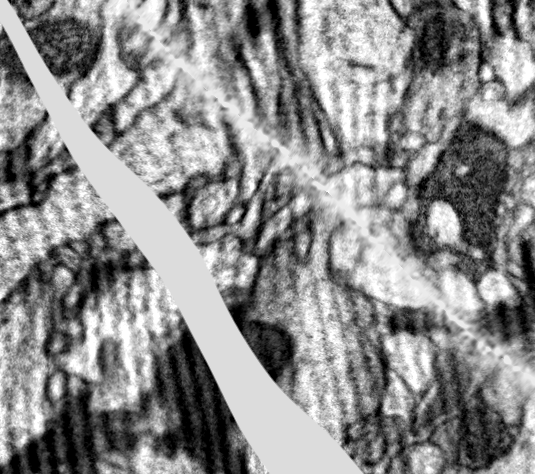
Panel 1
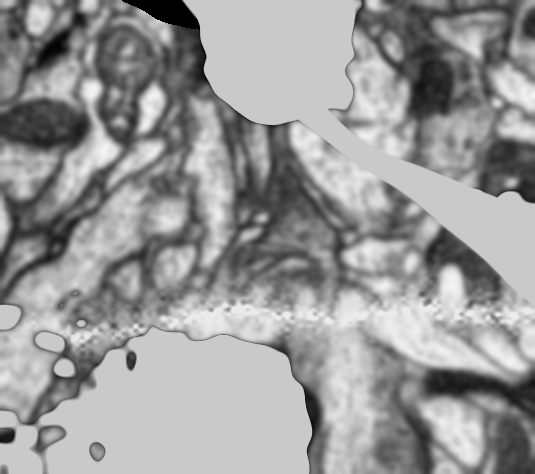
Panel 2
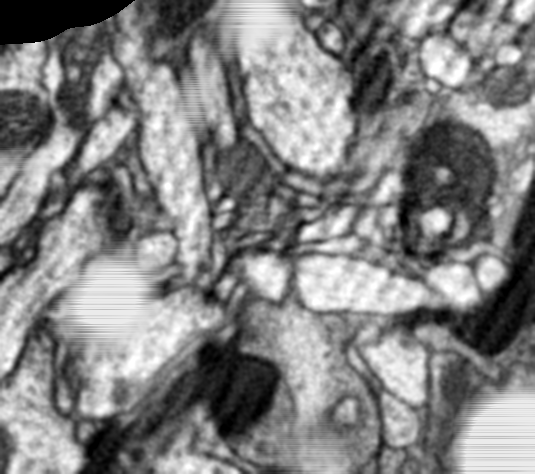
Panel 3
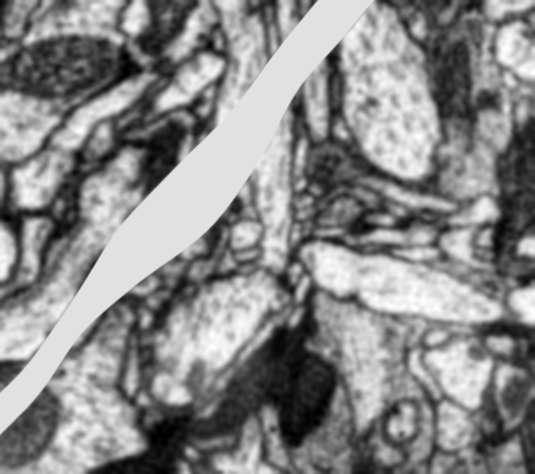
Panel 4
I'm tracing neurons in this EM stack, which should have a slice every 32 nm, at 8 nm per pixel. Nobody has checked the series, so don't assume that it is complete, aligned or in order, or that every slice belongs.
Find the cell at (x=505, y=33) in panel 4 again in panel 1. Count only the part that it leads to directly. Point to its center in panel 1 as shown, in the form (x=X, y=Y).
(x=511, y=56)

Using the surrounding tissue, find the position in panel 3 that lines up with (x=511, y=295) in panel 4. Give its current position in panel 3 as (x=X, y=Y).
(x=427, y=275)

